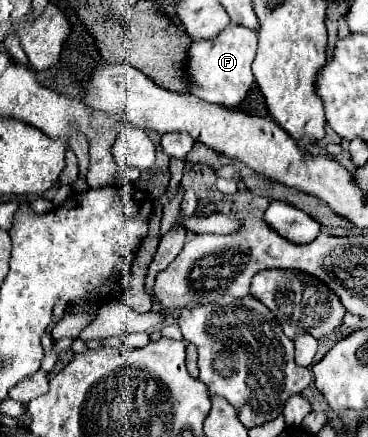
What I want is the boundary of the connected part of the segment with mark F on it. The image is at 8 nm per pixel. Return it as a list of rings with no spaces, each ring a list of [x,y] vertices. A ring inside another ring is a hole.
[[[228,24],[212,40],[192,40],[188,46],[186,64],[184,64],[184,70],[188,72],[188,78],[186,78],[188,92],[214,104],[238,106],[252,90],[252,84],[254,84],[254,74],[250,70],[250,64],[256,56],[256,46],[258,46],[256,32],[240,24]]]

